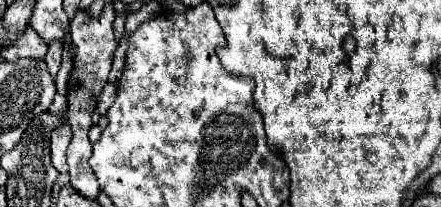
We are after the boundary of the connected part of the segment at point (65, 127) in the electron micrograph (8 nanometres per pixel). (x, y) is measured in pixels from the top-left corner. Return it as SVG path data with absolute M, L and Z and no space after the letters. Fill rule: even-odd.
M61 116L61 124L51 132L51 160L53 166L63 174L67 172L67 146L71 142L71 128L65 116Z

